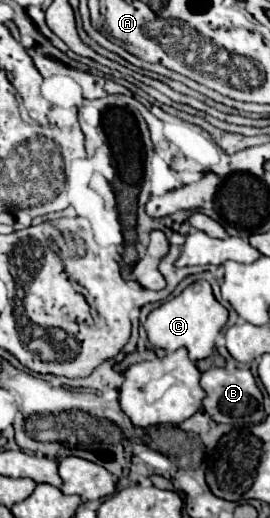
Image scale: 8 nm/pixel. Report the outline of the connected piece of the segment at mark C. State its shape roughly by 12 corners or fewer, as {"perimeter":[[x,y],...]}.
{"perimeter":[[207,281],[147,315],[153,347],[205,359],[227,323]]}

